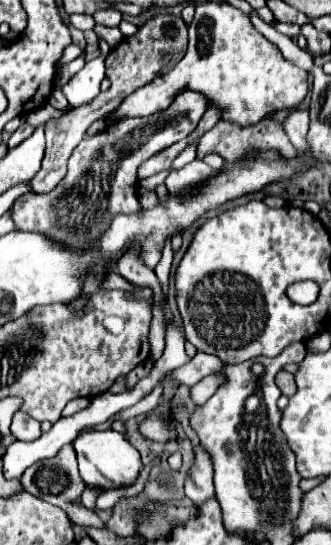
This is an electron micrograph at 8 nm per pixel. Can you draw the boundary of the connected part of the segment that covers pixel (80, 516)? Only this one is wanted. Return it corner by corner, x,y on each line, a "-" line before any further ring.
70,443
70,445
64,445
64,447
58,451
56,457
44,459
44,461
28,467
28,469
24,471
24,475
22,475
20,481
22,481
22,485
24,485
24,489
26,489
28,493
32,493
32,495
36,495
36,497
40,497
40,499
56,505
56,507
62,507
62,509
70,515
70,520
76,525
82,526
83,528
105,528
105,524
101,519
98,519
98,515
96,515
94,511
84,509
84,507
80,505
80,495
82,495
82,491
84,491
84,483
82,483
80,475
78,475
76,451
74,451
72,443

